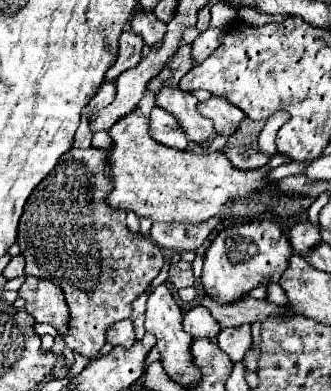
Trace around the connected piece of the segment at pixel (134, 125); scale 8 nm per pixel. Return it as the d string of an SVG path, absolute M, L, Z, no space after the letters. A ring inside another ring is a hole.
M139 108L119 118L109 128L109 136L113 146L107 150L107 172L113 190L107 194L105 202L113 208L133 210L153 222L203 222L211 216L255 218L265 210L271 210L281 218L289 218L301 214L313 202L313 198L273 198L273 202L249 200L249 194L265 186L267 166L259 170L237 170L231 166L225 152L219 150L195 154L163 146L151 138L149 118L141 114ZM227 202L233 202L233 206L227 208Z

